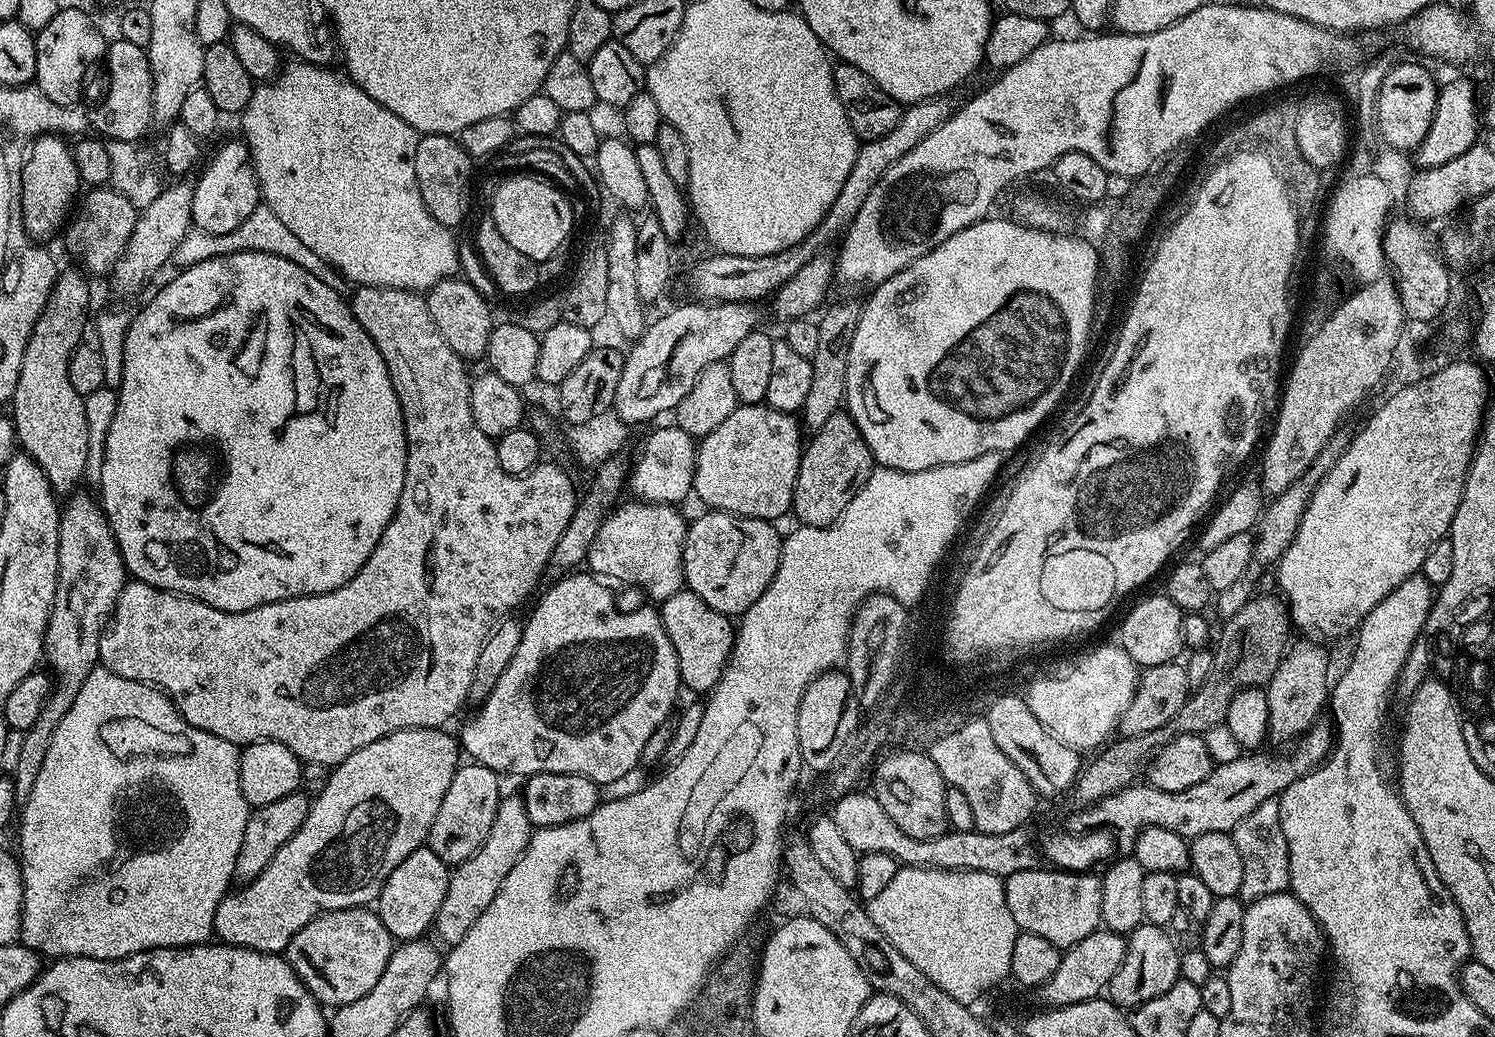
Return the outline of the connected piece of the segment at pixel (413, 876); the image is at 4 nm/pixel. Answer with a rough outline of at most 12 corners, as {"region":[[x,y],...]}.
{"region":[[427,846],[386,878],[374,911],[397,941],[431,929],[449,865]]}

